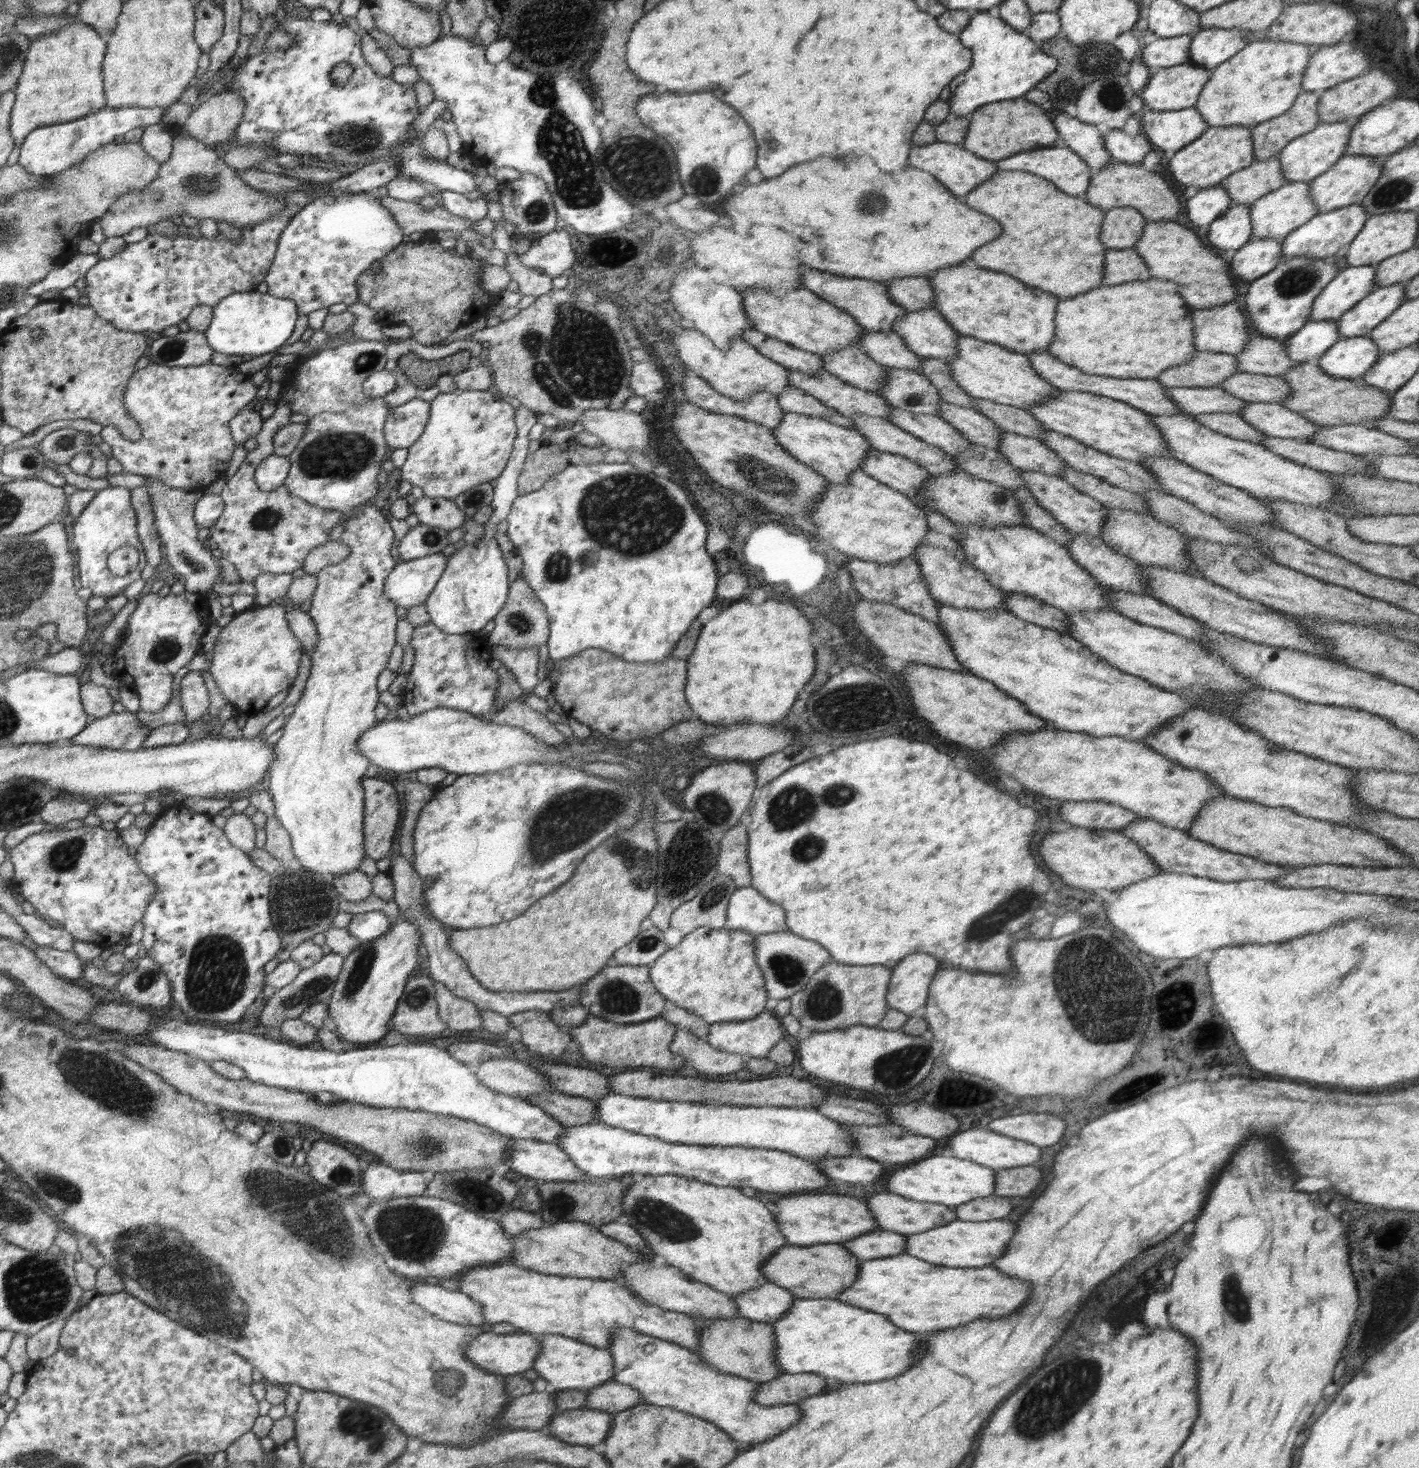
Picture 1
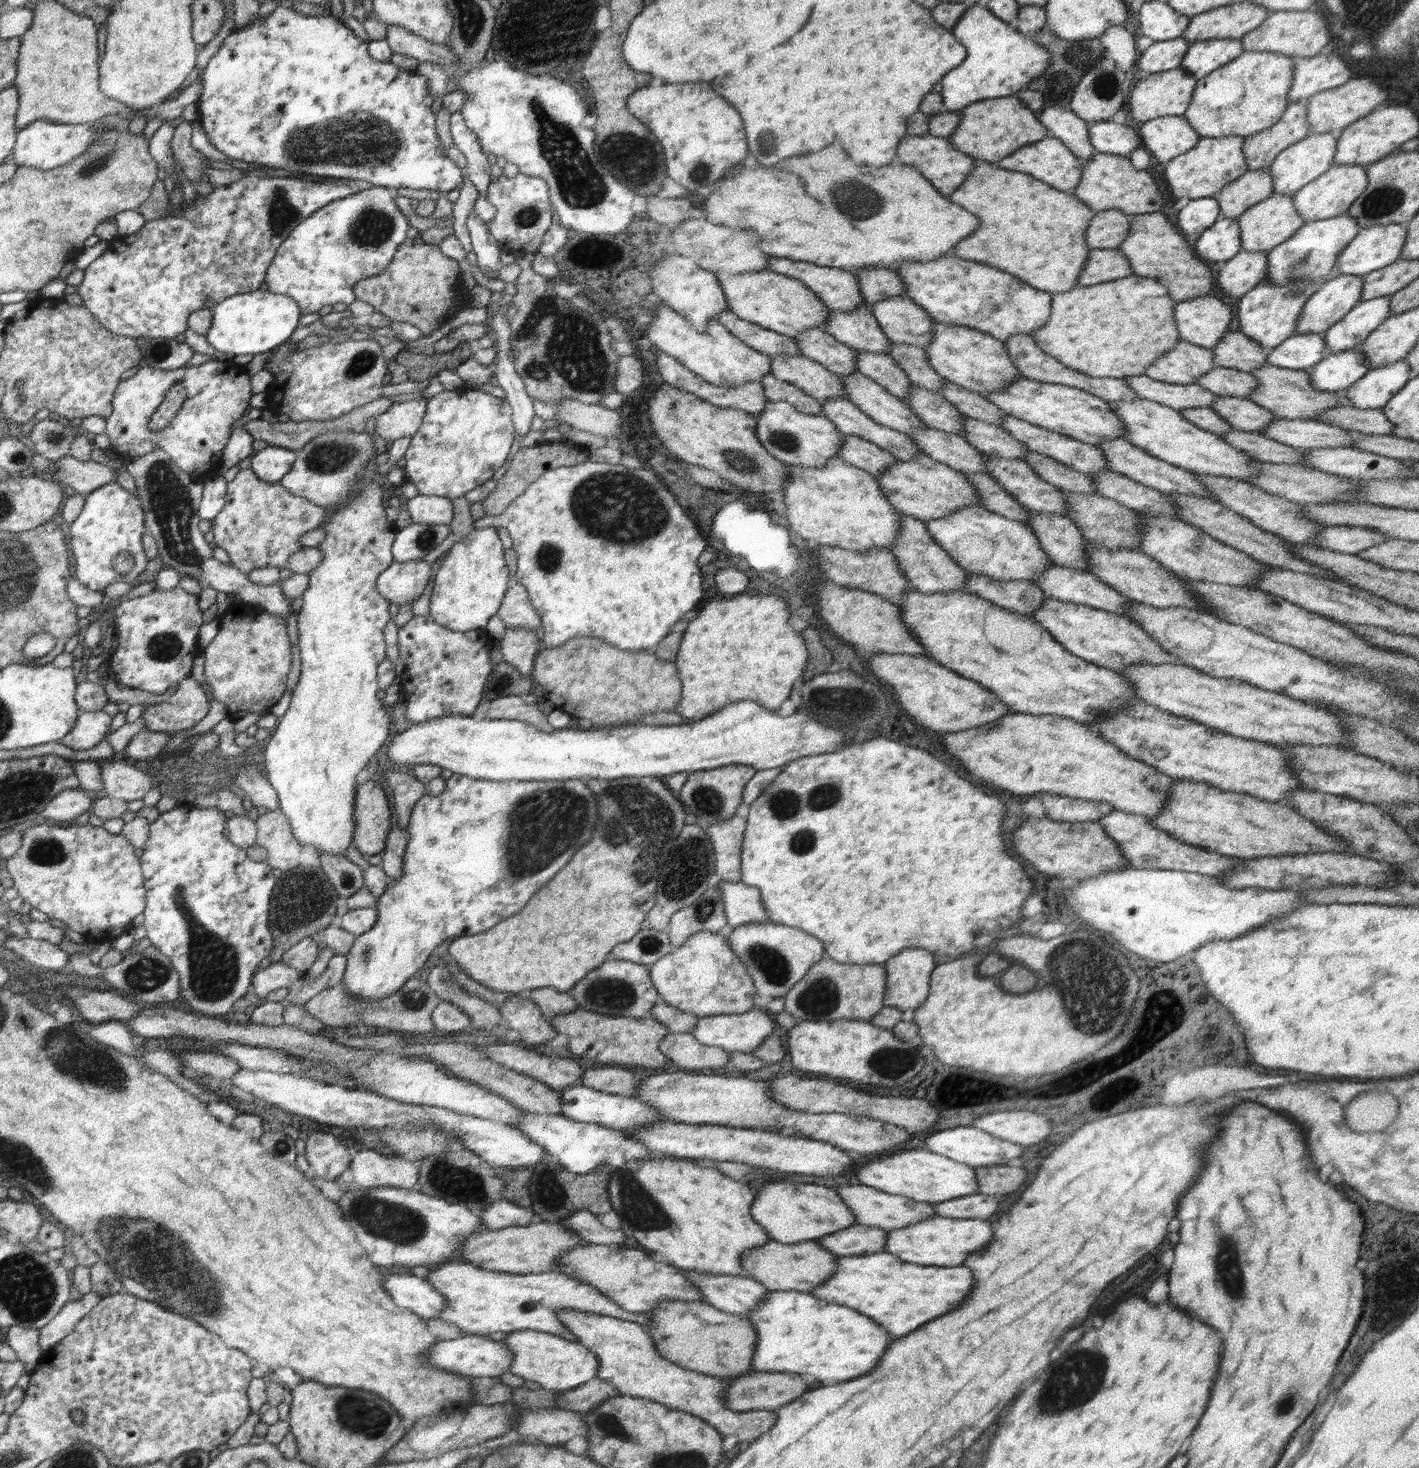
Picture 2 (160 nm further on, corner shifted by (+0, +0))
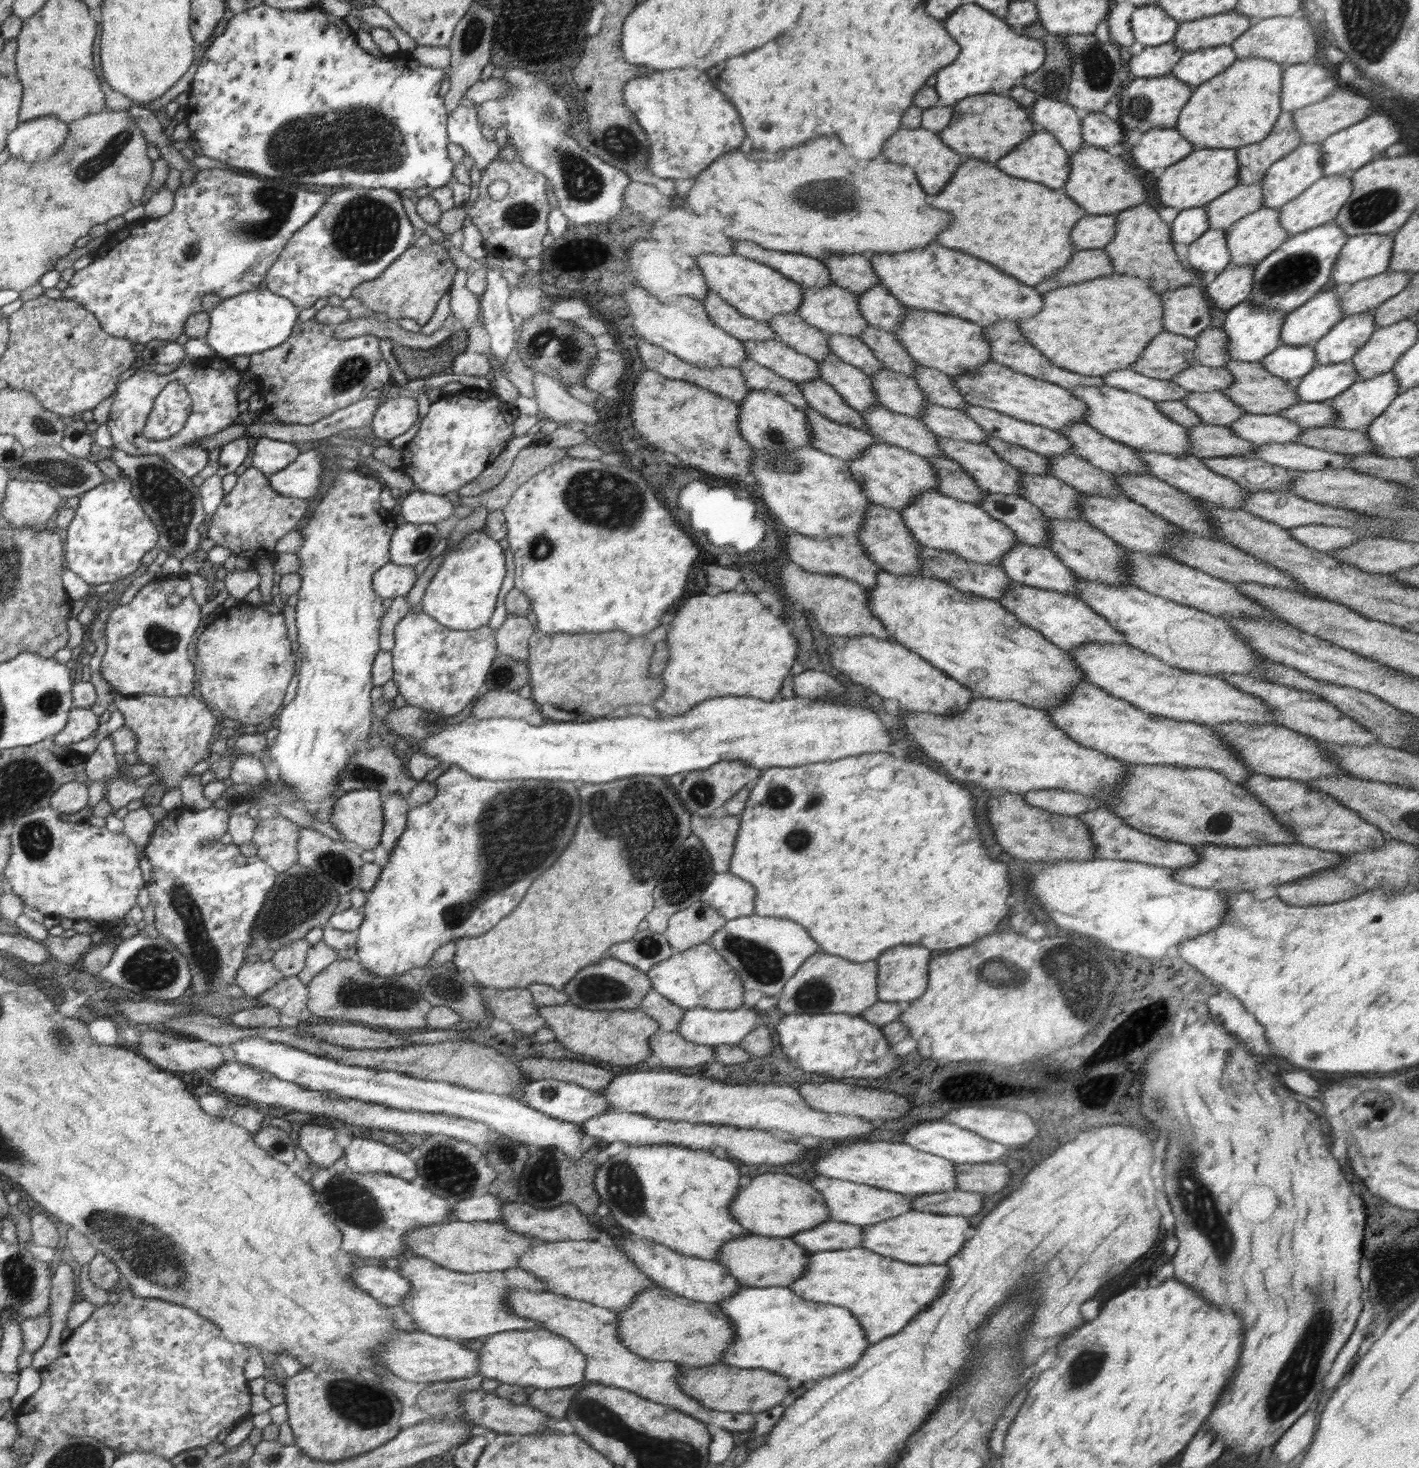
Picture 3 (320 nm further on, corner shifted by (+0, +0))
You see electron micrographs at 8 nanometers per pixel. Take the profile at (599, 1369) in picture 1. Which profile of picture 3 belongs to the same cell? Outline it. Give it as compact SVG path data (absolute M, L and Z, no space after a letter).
M546 1329L511 1330L488 1335L479 1349L477 1372L483 1378L537 1389L562 1388L586 1380L587 1357L567 1339Z

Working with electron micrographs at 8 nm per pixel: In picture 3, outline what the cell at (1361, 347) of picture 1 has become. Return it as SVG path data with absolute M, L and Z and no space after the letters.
M1350 360L1336 364L1316 365L1302 377L1297 386L1297 395L1302 403L1322 402L1333 399L1359 378L1355 366Z

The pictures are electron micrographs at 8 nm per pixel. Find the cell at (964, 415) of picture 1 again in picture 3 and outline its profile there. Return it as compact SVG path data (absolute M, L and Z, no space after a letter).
M886 367L877 370L870 377L877 401L891 411L918 419L925 406L931 403L913 377Z

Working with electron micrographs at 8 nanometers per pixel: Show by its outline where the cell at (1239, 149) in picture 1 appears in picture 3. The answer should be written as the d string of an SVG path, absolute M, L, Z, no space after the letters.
M1236 148L1195 149L1182 160L1158 173L1158 196L1164 206L1178 210L1206 206L1212 200L1224 195L1239 182L1239 162Z

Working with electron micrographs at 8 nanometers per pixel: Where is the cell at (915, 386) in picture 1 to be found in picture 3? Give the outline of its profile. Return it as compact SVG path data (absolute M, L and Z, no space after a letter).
M829 334L828 347L838 358L859 368L864 374L872 376L877 370L883 369L880 362L859 338L845 334Z

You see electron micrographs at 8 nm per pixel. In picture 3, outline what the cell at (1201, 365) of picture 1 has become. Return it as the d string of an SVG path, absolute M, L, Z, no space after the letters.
M1162 331L1148 342L1142 356L1138 357L1129 368L1144 376L1157 379L1171 379L1172 376L1198 365L1194 356L1196 342L1186 336Z

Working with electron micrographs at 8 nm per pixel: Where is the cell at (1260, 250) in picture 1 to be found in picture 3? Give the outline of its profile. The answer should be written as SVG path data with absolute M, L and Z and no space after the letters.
M1254 264L1228 266L1207 283L1206 294L1214 308L1230 310L1245 301L1252 290Z

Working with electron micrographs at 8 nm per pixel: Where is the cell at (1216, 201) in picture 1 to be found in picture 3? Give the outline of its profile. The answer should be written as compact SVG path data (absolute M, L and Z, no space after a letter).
M1206 206L1181 210L1171 224L1173 244L1187 246L1209 229Z

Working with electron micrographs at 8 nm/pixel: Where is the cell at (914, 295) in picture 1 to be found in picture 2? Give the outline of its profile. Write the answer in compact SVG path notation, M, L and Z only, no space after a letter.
M862 267L854 271L857 271L861 297L867 304L905 294L905 284L892 268Z

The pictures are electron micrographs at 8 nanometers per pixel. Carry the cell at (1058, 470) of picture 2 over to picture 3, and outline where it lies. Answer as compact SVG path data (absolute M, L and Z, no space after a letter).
M989 436L985 440L988 445L1002 460L1026 473L1051 475L1049 459L1046 455L1028 450L1027 448L1010 444L1005 440Z

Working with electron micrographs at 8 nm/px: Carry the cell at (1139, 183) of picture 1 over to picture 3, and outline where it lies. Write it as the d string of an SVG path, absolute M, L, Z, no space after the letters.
M1085 145L1069 155L1069 164L1070 174L1063 190L1066 192L1066 197L1080 205L1088 215L1109 215L1146 203L1146 191L1142 182L1138 180L1142 178L1142 173L1125 157L1116 157L1102 148Z

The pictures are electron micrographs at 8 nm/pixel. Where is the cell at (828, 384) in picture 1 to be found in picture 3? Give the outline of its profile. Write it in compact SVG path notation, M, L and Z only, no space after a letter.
M778 339L755 341L745 340L747 358L772 369L784 378L802 384L819 378L819 363L809 356L789 348Z

